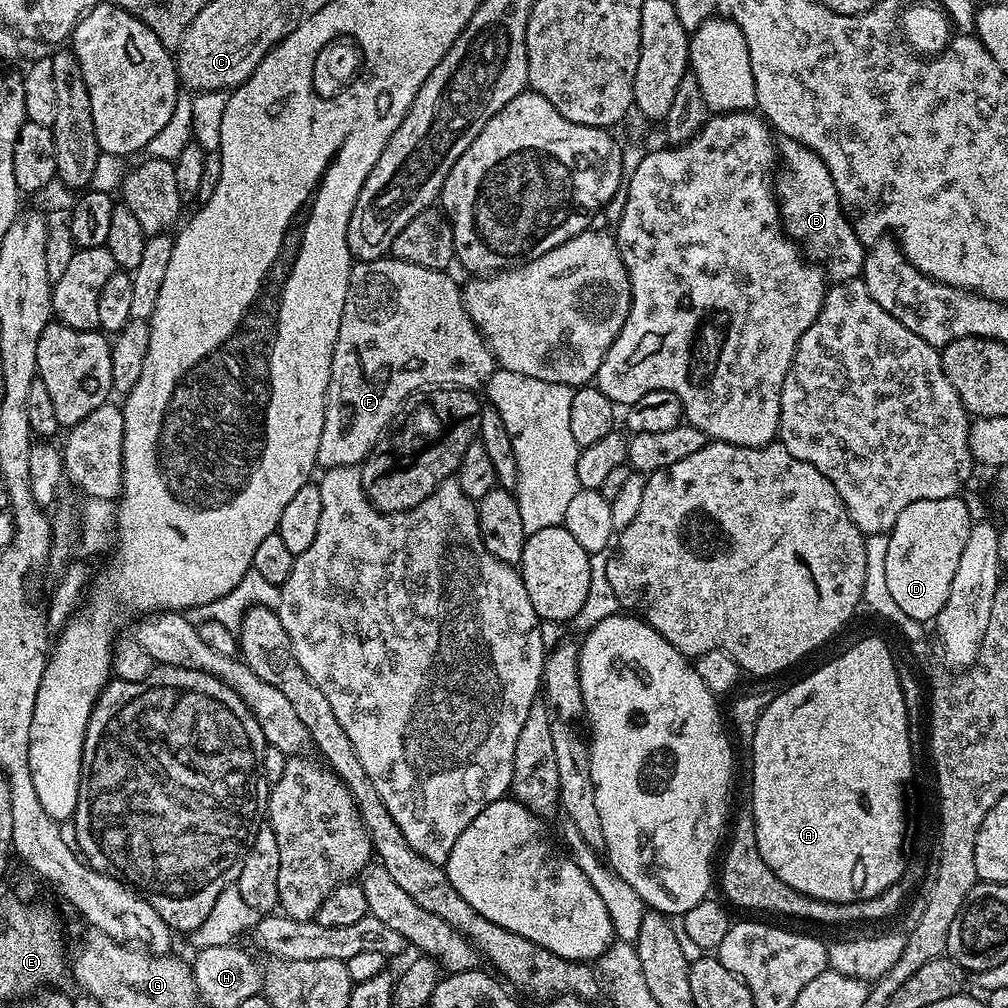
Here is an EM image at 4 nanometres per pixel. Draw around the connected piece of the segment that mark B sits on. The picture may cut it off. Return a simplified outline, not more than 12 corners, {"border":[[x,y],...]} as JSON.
{"border":[[781,139],[782,227],[833,281],[864,271],[826,162]]}

